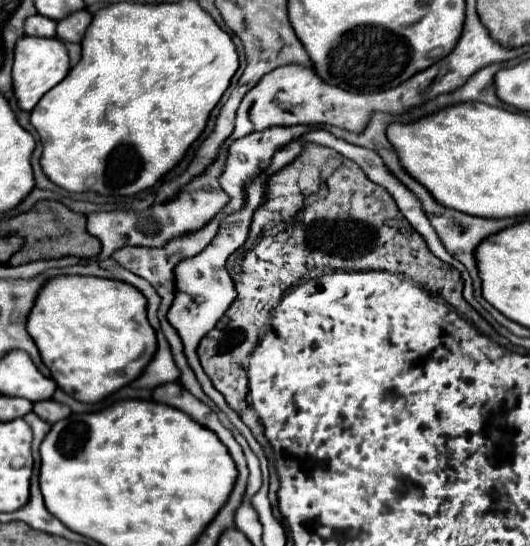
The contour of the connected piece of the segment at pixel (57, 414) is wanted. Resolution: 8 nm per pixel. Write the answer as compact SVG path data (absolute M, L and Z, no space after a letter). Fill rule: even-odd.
M41 400L41 402L35 402L33 404L33 412L41 418L41 420L45 420L45 422L49 422L49 424L53 424L53 422L57 422L57 420L63 420L63 418L67 418L69 414L71 414L71 410L69 410L69 406L67 404L61 404L61 402L57 402L57 400Z

